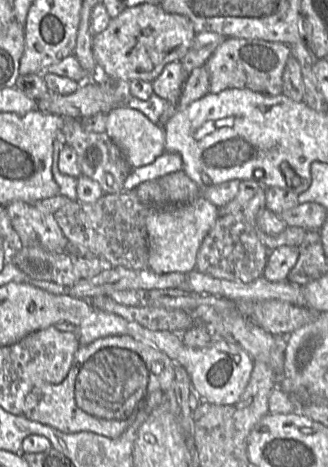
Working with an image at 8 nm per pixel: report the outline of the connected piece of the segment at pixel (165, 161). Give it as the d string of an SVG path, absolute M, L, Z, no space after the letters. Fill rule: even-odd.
M164 152L152 163L132 168L124 182L122 192L131 191L145 181L156 180L175 171L182 170L182 165L182 157L179 153Z

